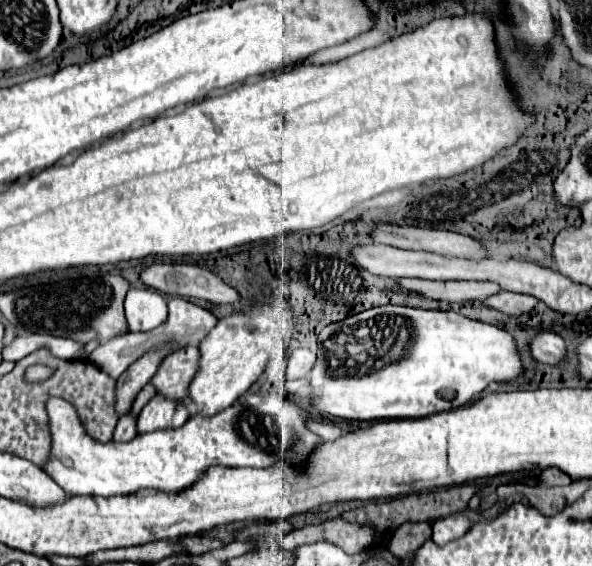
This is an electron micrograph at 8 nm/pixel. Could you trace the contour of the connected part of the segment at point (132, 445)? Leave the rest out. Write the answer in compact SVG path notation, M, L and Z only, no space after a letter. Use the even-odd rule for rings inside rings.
M49 398L47 414L51 424L53 450L43 470L69 496L111 498L137 494L141 490L175 494L197 484L211 466L271 468L277 462L305 466L313 450L323 442L305 426L305 416L293 402L285 402L283 406L279 406L279 410L253 410L249 406L237 404L229 406L229 410L223 410L221 414L215 414L213 418L191 416L185 426L177 430L157 430L143 436L137 436L135 418L127 414L117 422L117 428L113 432L115 442L107 444L93 442L93 438L85 434L85 428L81 426L69 402L61 398Z

